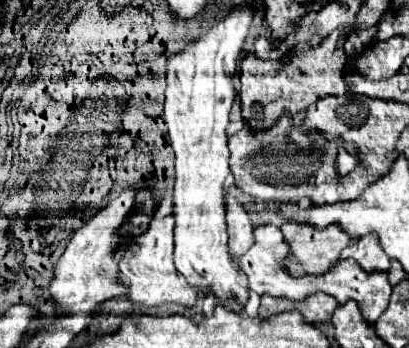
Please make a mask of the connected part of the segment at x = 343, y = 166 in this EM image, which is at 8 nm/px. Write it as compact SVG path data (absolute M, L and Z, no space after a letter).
M338 148L338 158L336 158L336 168L340 174L348 174L358 166L358 156L350 156L346 148Z

